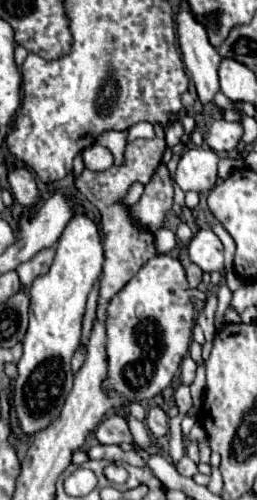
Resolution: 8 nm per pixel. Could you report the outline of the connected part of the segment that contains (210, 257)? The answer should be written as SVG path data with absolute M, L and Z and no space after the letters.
M201 228L189 244L191 260L203 270L223 270L223 244L211 228Z

